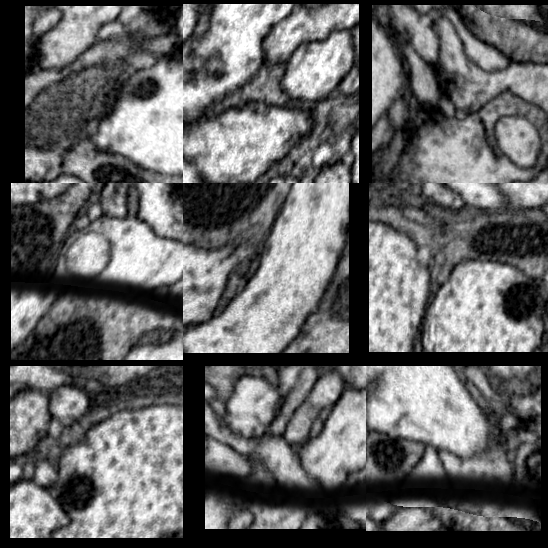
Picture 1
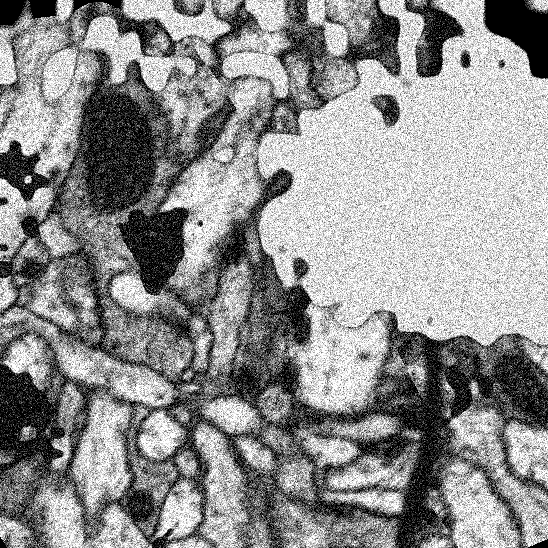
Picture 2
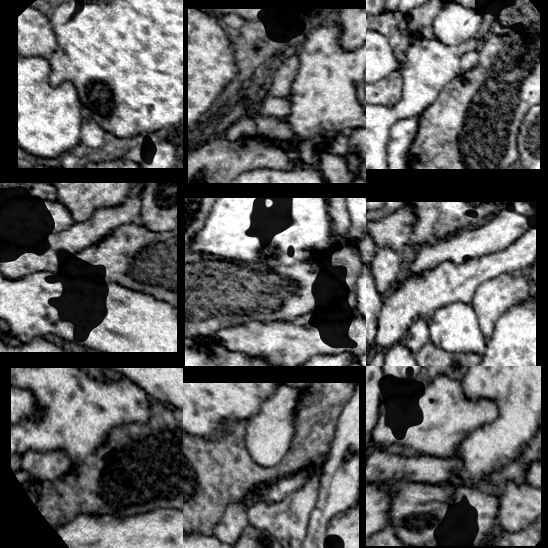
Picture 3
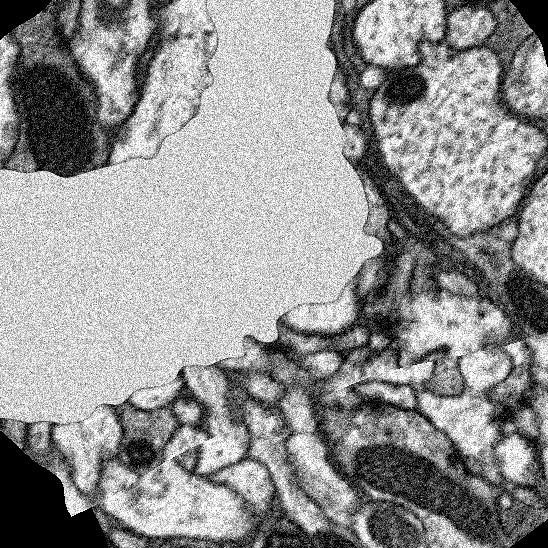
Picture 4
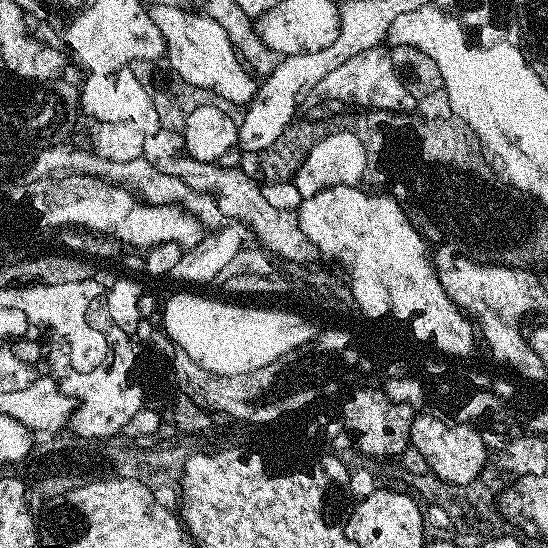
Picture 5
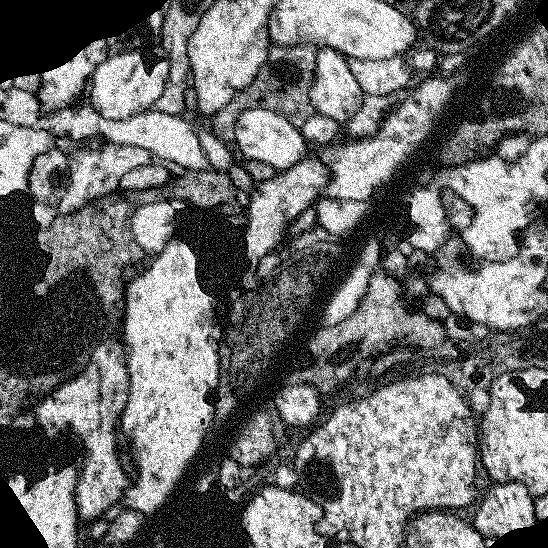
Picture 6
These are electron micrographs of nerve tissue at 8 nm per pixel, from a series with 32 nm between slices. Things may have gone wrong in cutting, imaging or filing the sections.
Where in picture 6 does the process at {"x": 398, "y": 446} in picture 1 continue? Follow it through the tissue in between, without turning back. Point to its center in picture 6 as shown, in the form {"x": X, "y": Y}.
{"x": 280, "y": 91}

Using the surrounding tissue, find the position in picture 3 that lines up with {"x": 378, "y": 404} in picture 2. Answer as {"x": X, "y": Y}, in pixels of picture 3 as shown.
{"x": 311, "y": 170}

